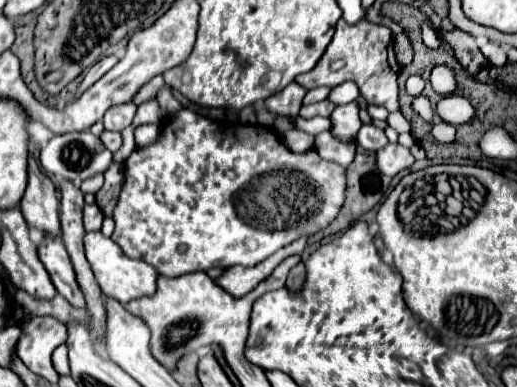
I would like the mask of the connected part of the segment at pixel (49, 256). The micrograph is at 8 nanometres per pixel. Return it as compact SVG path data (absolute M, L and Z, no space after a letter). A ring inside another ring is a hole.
M44 238L38 246L38 256L42 264L46 266L58 294L62 294L74 308L86 310L84 294L78 286L74 266L68 258L68 252L64 250L64 244L60 238Z

